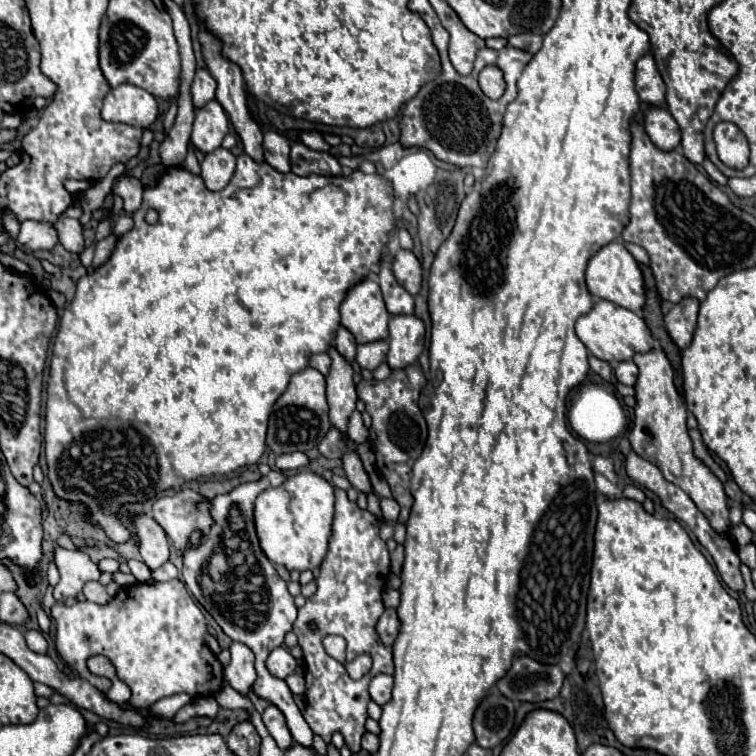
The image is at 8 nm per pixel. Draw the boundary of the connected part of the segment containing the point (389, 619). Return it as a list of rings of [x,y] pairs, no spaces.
[[[386,608],[386,612],[380,616],[378,620],[378,636],[380,636],[380,642],[386,646],[386,648],[392,648],[394,640],[398,638],[398,632],[400,632],[400,618],[396,614],[396,608]]]

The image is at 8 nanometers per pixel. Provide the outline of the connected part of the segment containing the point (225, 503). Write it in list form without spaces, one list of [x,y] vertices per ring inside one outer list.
[[[272,470],[268,476],[262,476],[258,482],[246,482],[234,488],[228,494],[216,496],[212,502],[212,518],[214,526],[204,544],[196,550],[188,548],[184,552],[184,584],[192,592],[192,596],[210,612],[210,616],[220,624],[226,636],[236,642],[246,644],[256,656],[256,672],[258,678],[252,686],[256,696],[274,704],[286,718],[286,724],[292,732],[296,744],[306,744],[312,748],[314,732],[310,730],[308,722],[304,720],[302,712],[292,700],[292,692],[288,690],[286,682],[274,678],[266,668],[268,654],[282,646],[286,632],[292,630],[296,620],[296,604],[290,596],[286,582],[276,574],[272,562],[260,550],[256,530],[254,530],[254,500],[262,490],[274,488],[286,480],[282,470]]]

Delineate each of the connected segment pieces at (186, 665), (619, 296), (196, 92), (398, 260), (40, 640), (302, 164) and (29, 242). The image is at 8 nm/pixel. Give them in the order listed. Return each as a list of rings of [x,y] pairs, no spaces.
[[[176,578],[170,582],[136,584],[134,588],[122,588],[112,602],[98,606],[88,600],[80,600],[74,606],[52,606],[50,618],[56,628],[58,654],[70,668],[96,686],[108,692],[112,682],[88,672],[86,658],[92,654],[104,654],[116,666],[116,674],[132,690],[132,708],[146,710],[160,698],[188,692],[194,696],[206,696],[218,692],[224,680],[222,664],[204,642],[206,620],[200,608],[190,598],[186,586]]]
[[[610,242],[604,248],[600,248],[590,260],[586,268],[586,286],[592,296],[610,300],[622,308],[628,308],[632,312],[640,312],[644,306],[644,280],[642,272],[632,258],[632,254],[622,246],[622,242]]]
[[[196,70],[190,92],[192,92],[194,108],[200,110],[204,104],[208,104],[210,100],[216,98],[216,80],[210,76],[208,70]]]
[[[398,250],[396,252],[392,272],[394,272],[398,284],[404,286],[412,296],[416,296],[420,292],[422,268],[420,268],[420,262],[412,250]]]
[[[28,630],[28,632],[24,634],[24,638],[26,638],[26,644],[28,644],[30,650],[34,650],[34,652],[38,652],[38,654],[46,654],[46,638],[42,636],[42,632],[38,632],[38,630]]]
[[[300,142],[292,144],[290,158],[292,158],[292,172],[298,176],[310,176],[310,174],[342,176],[342,168],[332,154],[314,152]]]
[[[26,220],[20,228],[18,242],[28,250],[50,250],[58,242],[58,236],[50,224]]]

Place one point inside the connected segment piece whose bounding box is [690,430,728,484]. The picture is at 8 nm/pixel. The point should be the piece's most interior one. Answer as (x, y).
(700, 452)

